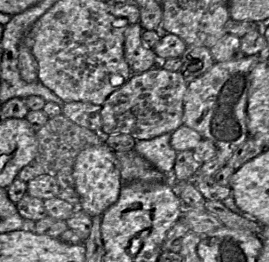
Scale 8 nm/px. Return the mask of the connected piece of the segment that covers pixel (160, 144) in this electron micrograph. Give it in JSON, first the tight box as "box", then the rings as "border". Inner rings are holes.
{"box":[134,133,177,176],"border":[[[171,133],[150,140],[136,140],[134,150],[155,168],[171,176],[177,152],[170,145]]]}

